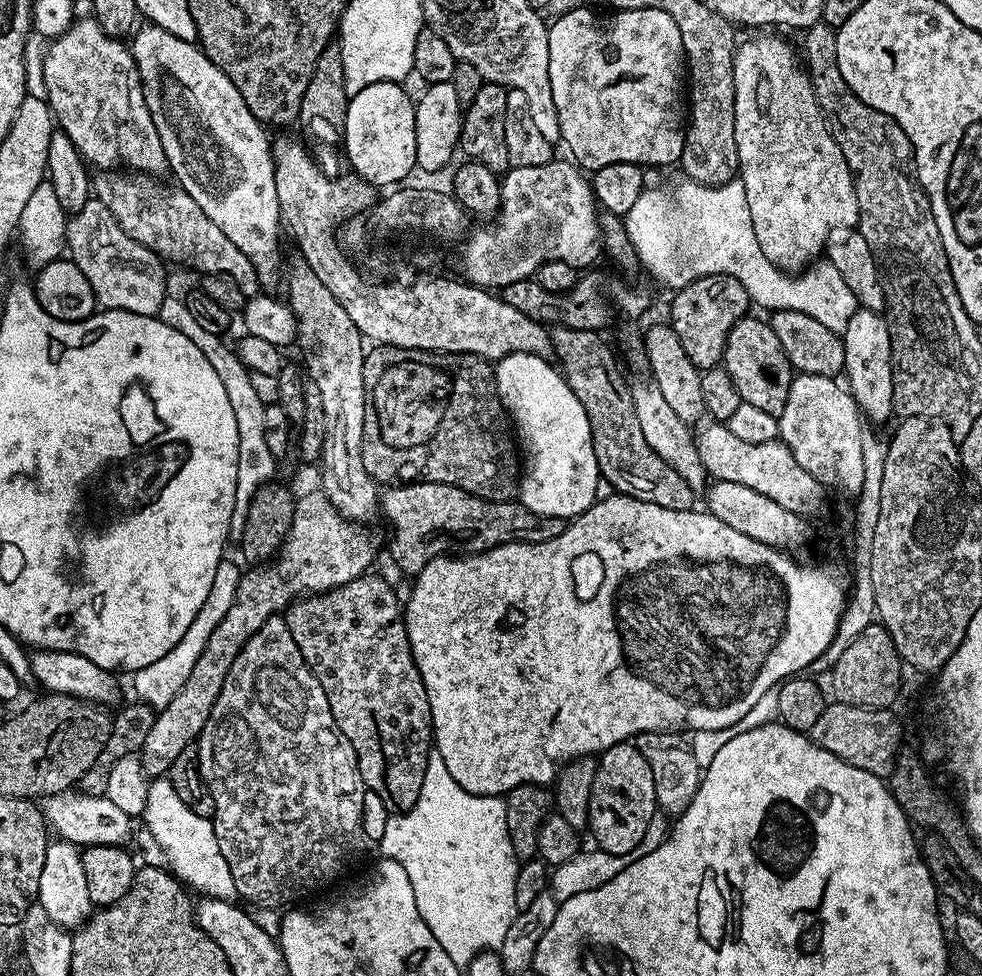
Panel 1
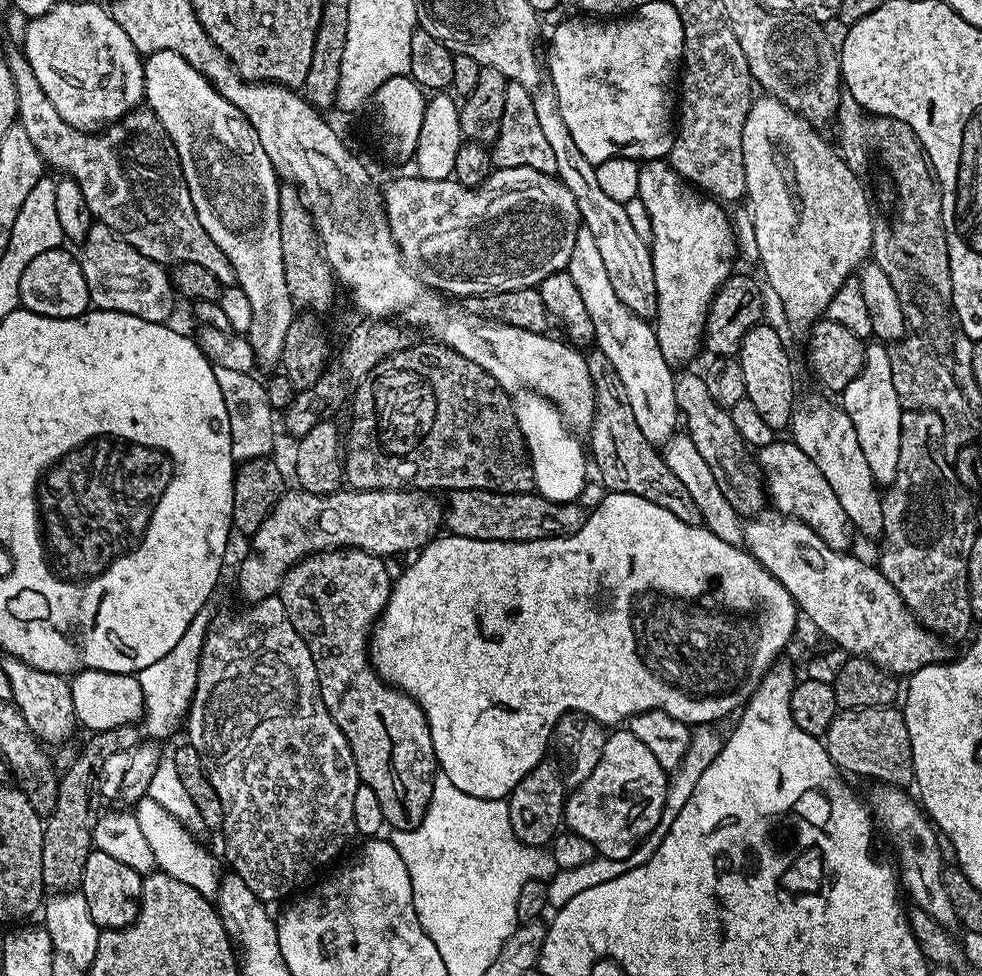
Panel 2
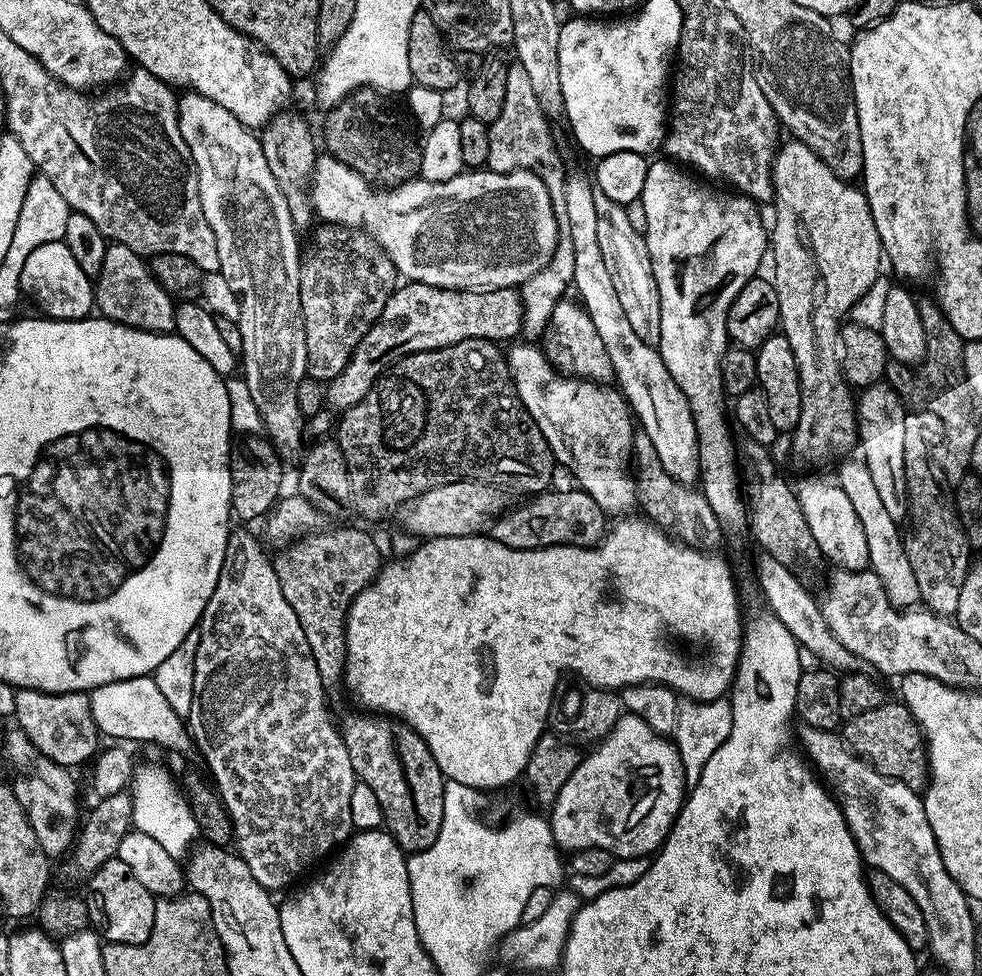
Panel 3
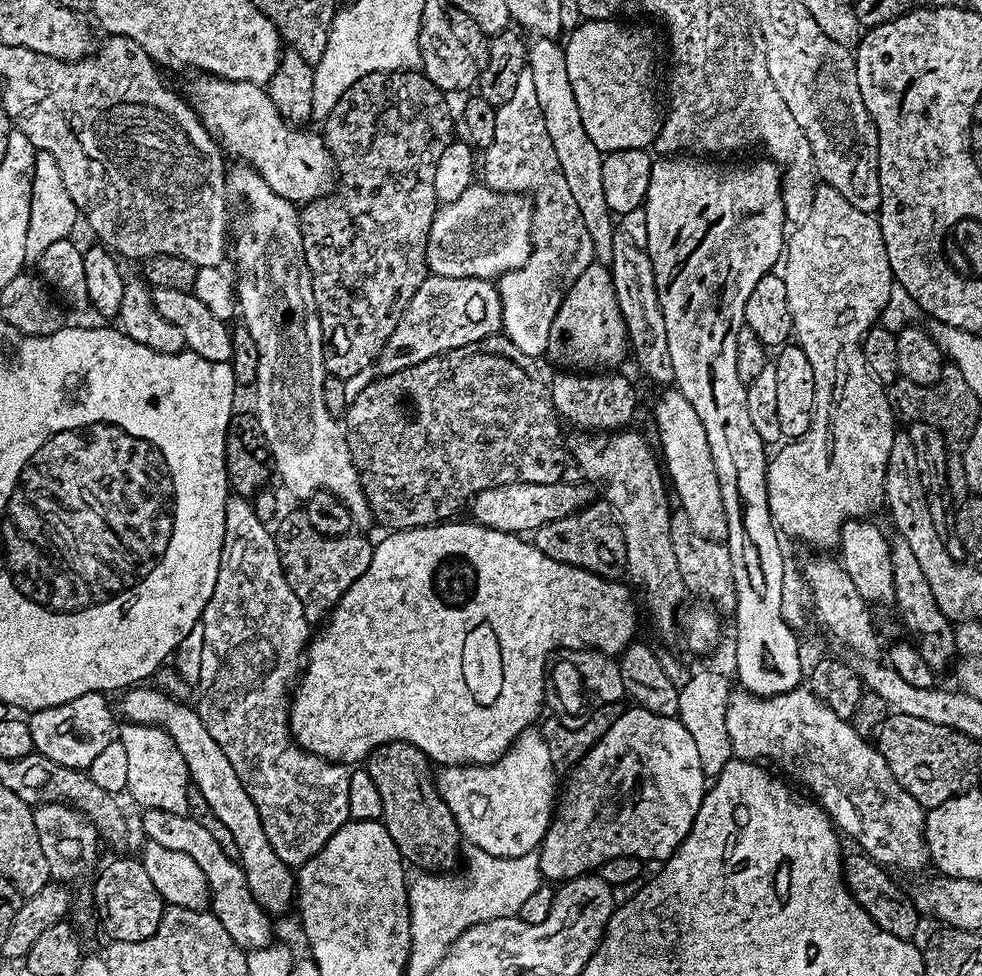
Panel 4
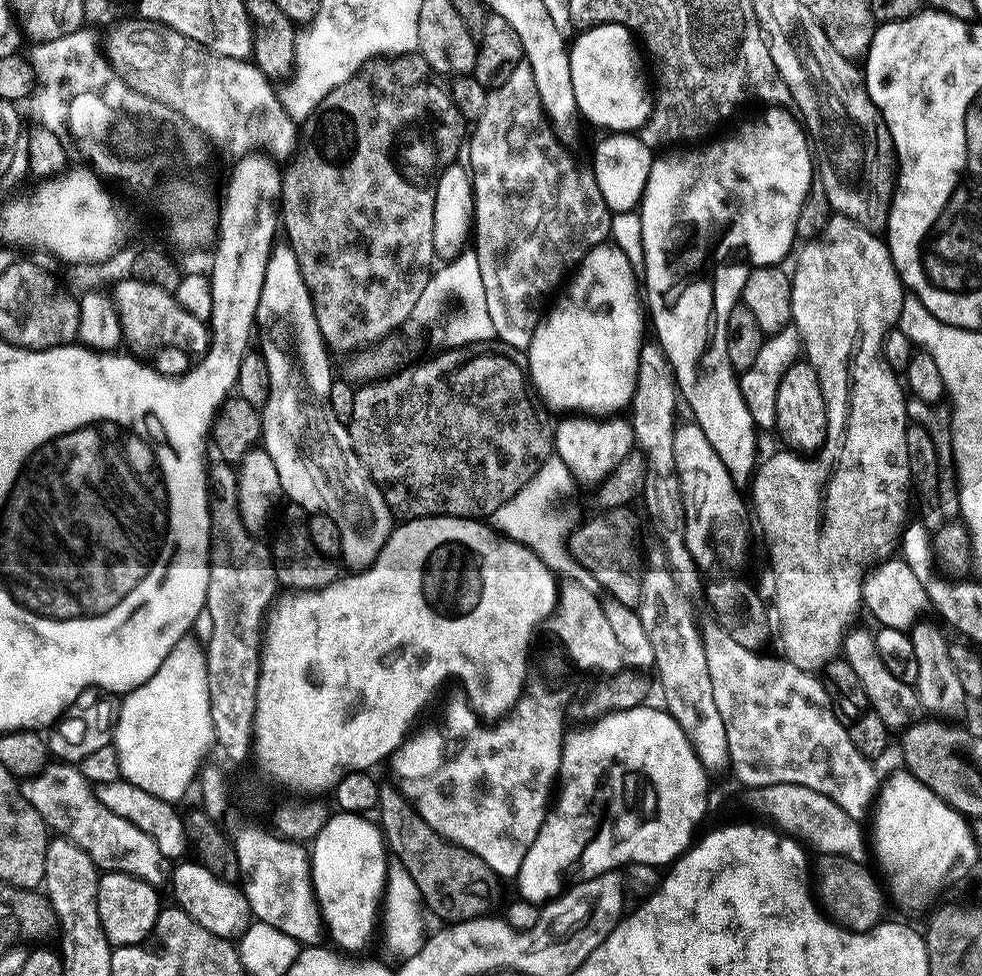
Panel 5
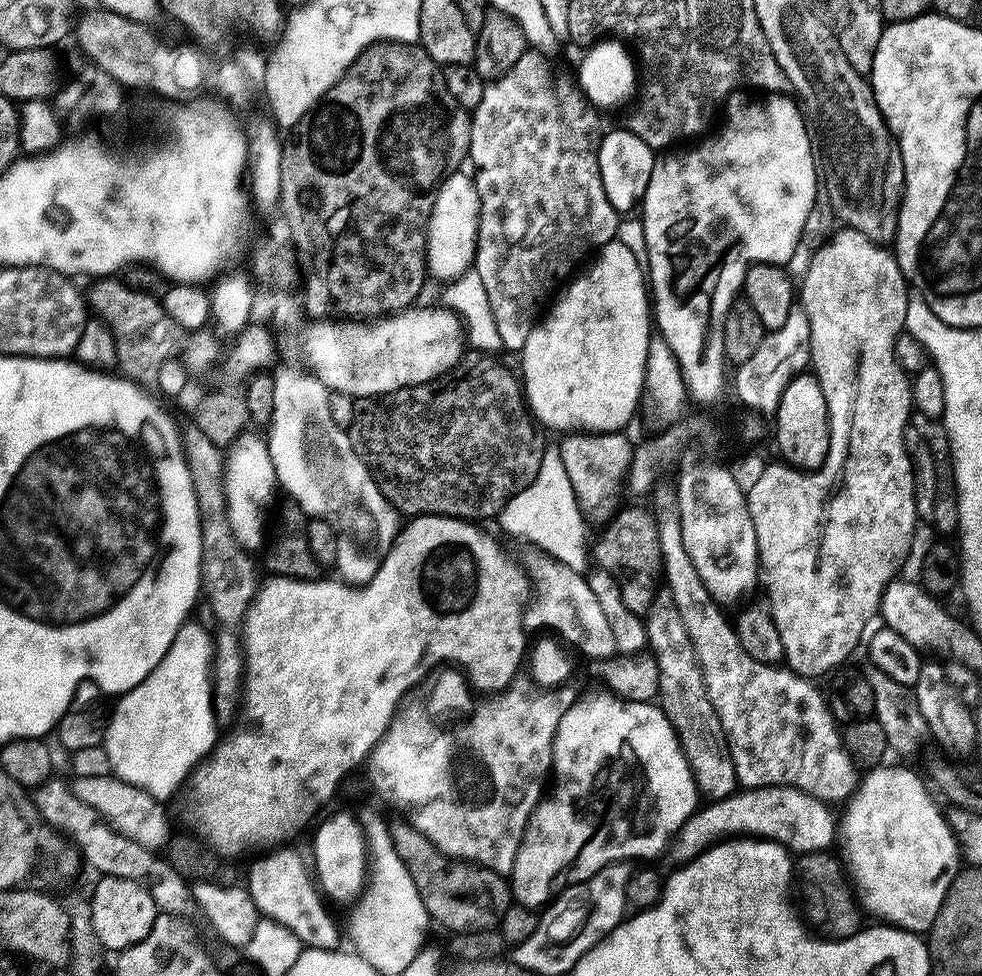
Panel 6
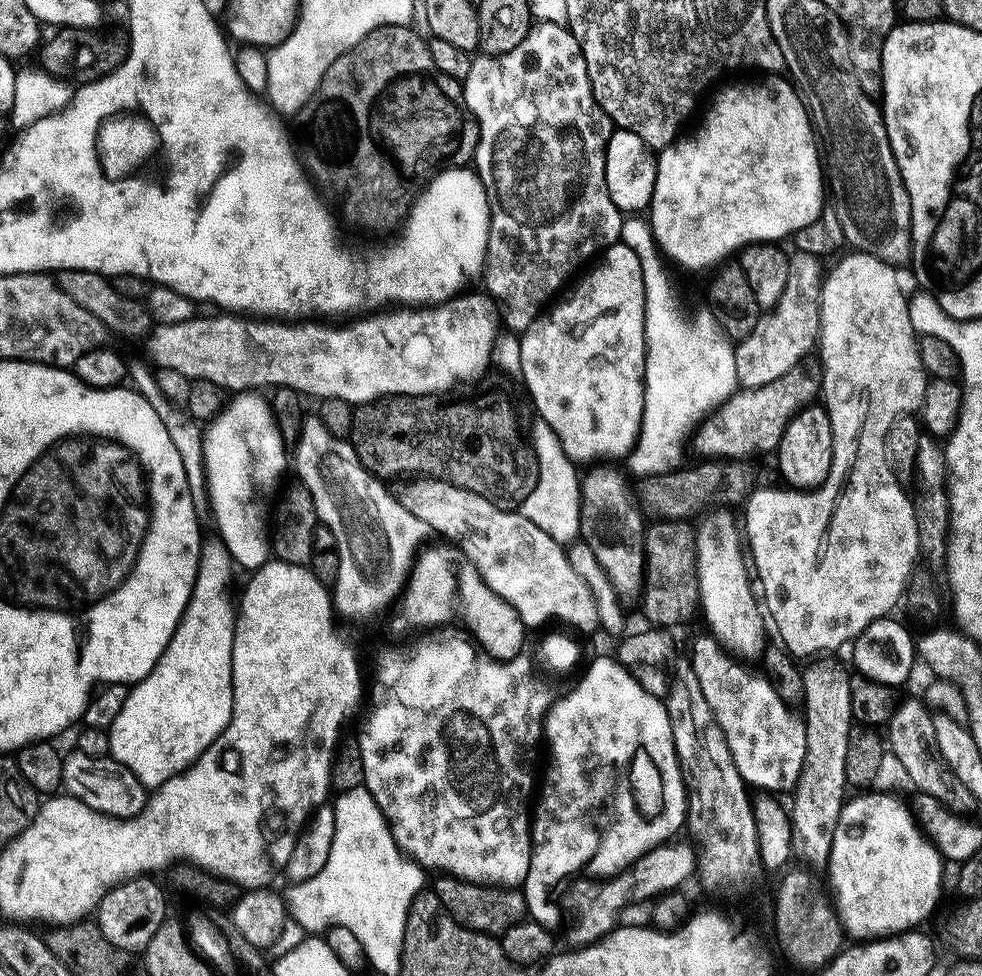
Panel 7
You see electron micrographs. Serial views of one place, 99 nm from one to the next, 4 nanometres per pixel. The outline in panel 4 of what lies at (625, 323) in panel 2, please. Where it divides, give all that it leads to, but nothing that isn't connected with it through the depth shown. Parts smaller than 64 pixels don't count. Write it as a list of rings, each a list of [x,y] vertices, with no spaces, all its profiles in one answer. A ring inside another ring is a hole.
[[[533,39],[526,52],[526,68],[534,78],[533,87],[535,88],[538,106],[542,106],[542,118],[546,122],[546,134],[554,146],[554,154],[558,156],[558,166],[562,168],[566,186],[570,188],[570,198],[574,200],[580,211],[580,219],[584,221],[584,225],[588,228],[588,232],[592,236],[593,245],[597,249],[607,248],[608,250],[614,244],[612,242],[612,224],[614,228],[614,220],[606,206],[606,194],[602,194],[602,166],[604,165],[602,153],[599,148],[594,146],[594,142],[590,142],[586,130],[582,126],[578,104],[566,74],[564,48],[561,45],[558,46],[558,44],[555,39]],[[671,390],[656,404],[656,432],[660,435],[662,464],[668,467],[668,476],[676,487],[680,508],[688,519],[687,527],[707,540],[721,542],[728,539],[728,523],[722,506],[722,494],[718,486],[718,474],[706,442],[706,430],[694,414],[694,406],[679,390]]]

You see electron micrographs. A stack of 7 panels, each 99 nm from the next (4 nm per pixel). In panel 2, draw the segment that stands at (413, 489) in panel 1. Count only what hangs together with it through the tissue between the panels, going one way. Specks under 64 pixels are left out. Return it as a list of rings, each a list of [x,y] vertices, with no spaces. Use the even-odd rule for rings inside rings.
[[[462,488],[446,500],[446,528],[451,535],[479,540],[545,540],[547,536],[572,536],[583,526],[586,512],[579,503],[559,504],[530,492],[487,492]]]

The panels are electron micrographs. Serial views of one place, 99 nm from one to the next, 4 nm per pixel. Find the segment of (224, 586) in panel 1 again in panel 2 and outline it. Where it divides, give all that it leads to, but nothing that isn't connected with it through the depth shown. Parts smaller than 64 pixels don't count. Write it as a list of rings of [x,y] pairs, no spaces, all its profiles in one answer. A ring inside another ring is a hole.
[[[211,607],[198,610],[194,622],[186,626],[186,634],[178,638],[178,646],[166,654],[166,658],[158,658],[158,662],[146,666],[146,670],[135,673],[136,681],[142,686],[142,698],[144,699],[144,714],[142,717],[142,728],[148,732],[153,741],[161,742],[176,727],[181,727],[182,721],[187,715],[188,708],[192,704],[192,695],[198,682],[198,666],[204,639],[208,637],[208,629],[213,627]]]

